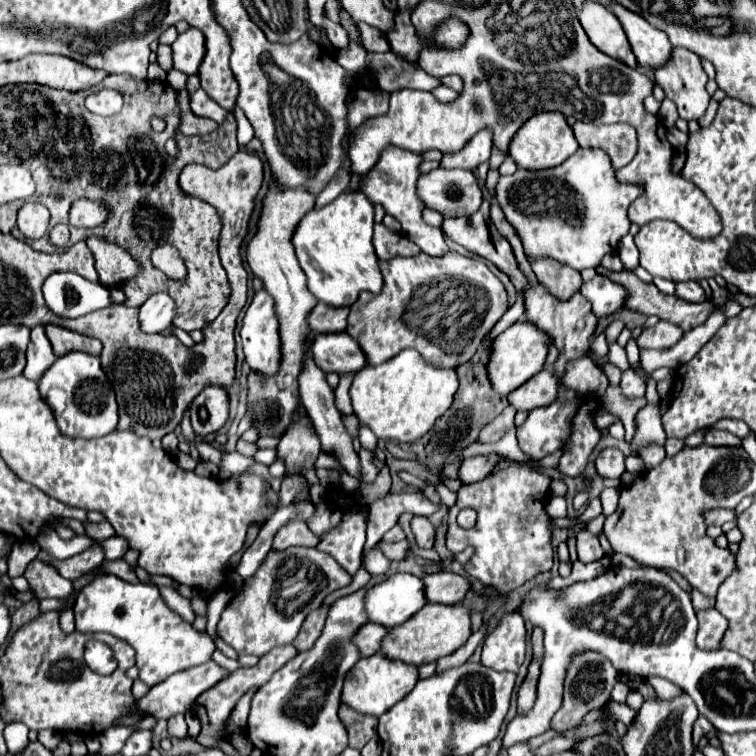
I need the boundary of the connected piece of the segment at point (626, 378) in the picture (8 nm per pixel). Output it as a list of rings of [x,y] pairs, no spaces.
[[[632,369],[622,373],[622,381],[620,381],[622,393],[628,397],[642,397],[644,395],[644,379],[640,375],[636,375]]]

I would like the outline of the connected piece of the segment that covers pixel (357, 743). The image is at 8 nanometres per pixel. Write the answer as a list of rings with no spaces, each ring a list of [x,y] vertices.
[[[340,705],[340,721],[346,725],[346,731],[350,735],[350,747],[354,749],[362,749],[374,737],[378,725],[376,717],[344,709],[344,705]]]

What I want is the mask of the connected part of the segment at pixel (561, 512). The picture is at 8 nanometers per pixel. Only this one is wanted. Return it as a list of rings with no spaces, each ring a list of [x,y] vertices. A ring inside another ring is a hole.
[[[556,496],[551,497],[544,505],[544,508],[552,518],[565,518],[567,517],[567,510],[565,508],[565,497]]]

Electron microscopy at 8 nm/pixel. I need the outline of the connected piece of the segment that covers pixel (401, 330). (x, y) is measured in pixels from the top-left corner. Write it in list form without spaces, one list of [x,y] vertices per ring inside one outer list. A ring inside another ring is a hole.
[[[454,251],[444,257],[428,257],[426,253],[418,253],[410,259],[394,257],[392,261],[382,261],[380,269],[384,275],[382,293],[360,293],[358,301],[350,307],[346,329],[346,333],[352,335],[364,349],[368,365],[382,365],[400,351],[412,347],[436,367],[458,367],[476,353],[484,335],[496,325],[508,307],[506,289],[500,279],[482,261]]]

